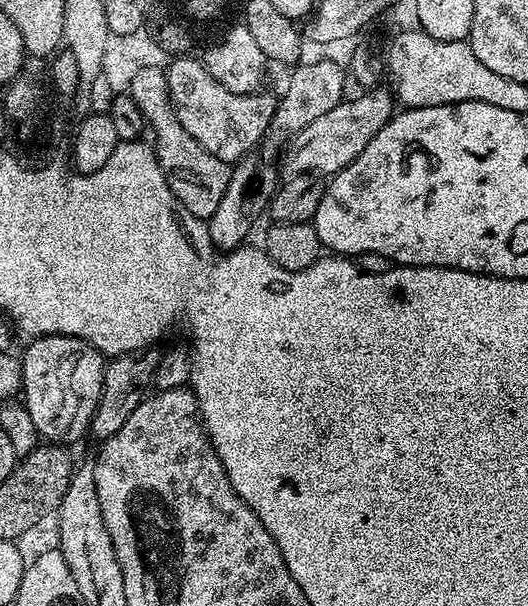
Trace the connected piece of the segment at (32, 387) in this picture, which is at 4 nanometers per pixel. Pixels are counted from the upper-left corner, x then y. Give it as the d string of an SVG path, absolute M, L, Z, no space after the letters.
M42 334L28 345L25 355L19 358L21 390L38 435L53 444L77 442L86 437L104 386L107 362L101 351L82 338L62 334Z

